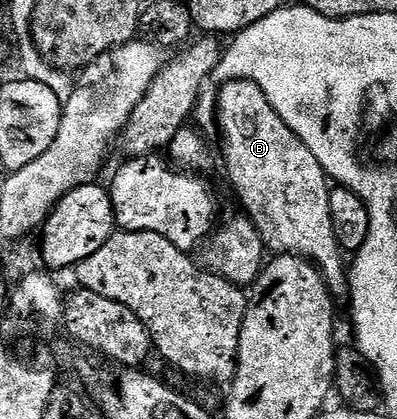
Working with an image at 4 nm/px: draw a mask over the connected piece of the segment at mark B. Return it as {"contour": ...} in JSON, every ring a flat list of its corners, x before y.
{"contour":[[229,81,223,86,220,102,216,109,220,112,220,129,224,132,224,161,228,164,228,177,244,204,243,212,254,222,265,246,273,254,302,257,319,269,324,282,333,294,347,294,350,289,350,277,346,272,346,261,342,256,339,239,336,237,331,215,330,178,322,163,314,159,310,147,286,127,286,123,274,111,270,99,253,81]]}

